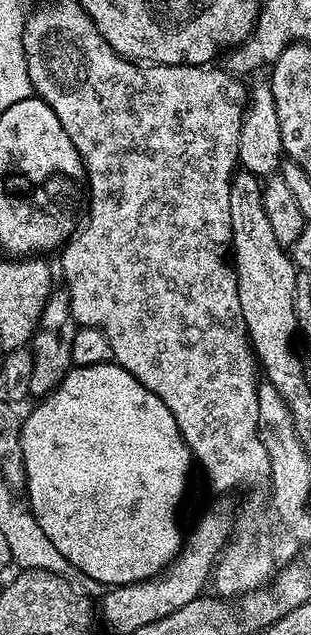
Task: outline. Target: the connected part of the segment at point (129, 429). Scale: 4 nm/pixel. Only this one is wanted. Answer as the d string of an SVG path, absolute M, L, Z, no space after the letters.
M99 364L98 366L86 366L85 368L73 367L70 372L62 378L62 382L57 388L43 397L40 404L29 416L23 417L20 425L20 437L22 438L22 458L24 459L24 469L28 475L26 485L26 503L31 508L38 526L42 526L42 531L46 533L46 538L54 542L54 547L58 549L58 554L66 558L66 562L73 569L77 568L84 576L89 576L92 580L97 580L105 586L115 586L128 583L142 582L143 580L157 577L175 559L180 552L182 543L182 531L180 532L180 503L184 500L184 495L188 492L188 475L194 472L194 461L192 452L188 444L182 438L178 430L178 422L174 414L134 374L130 374L119 364Z

